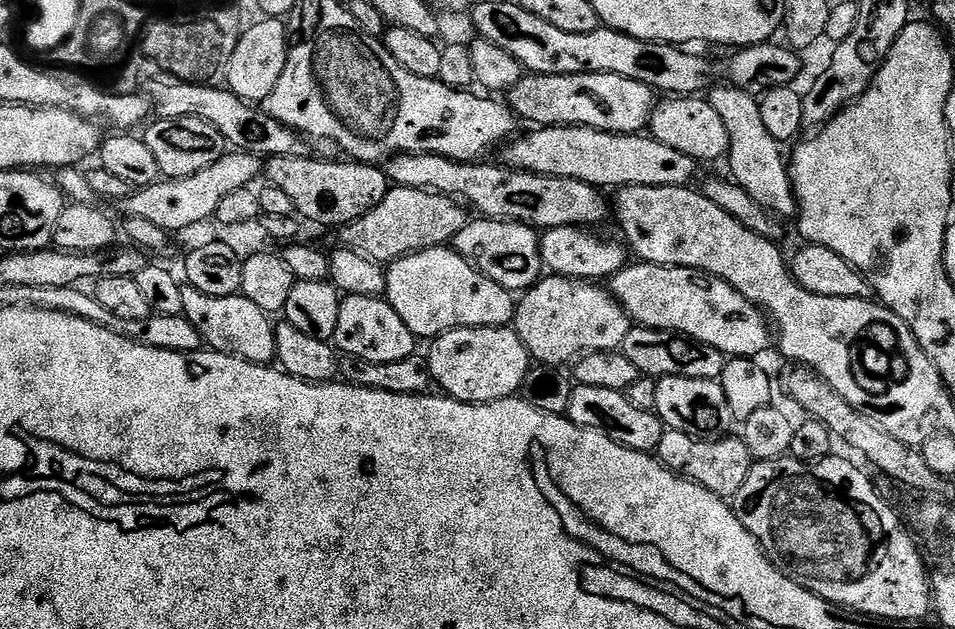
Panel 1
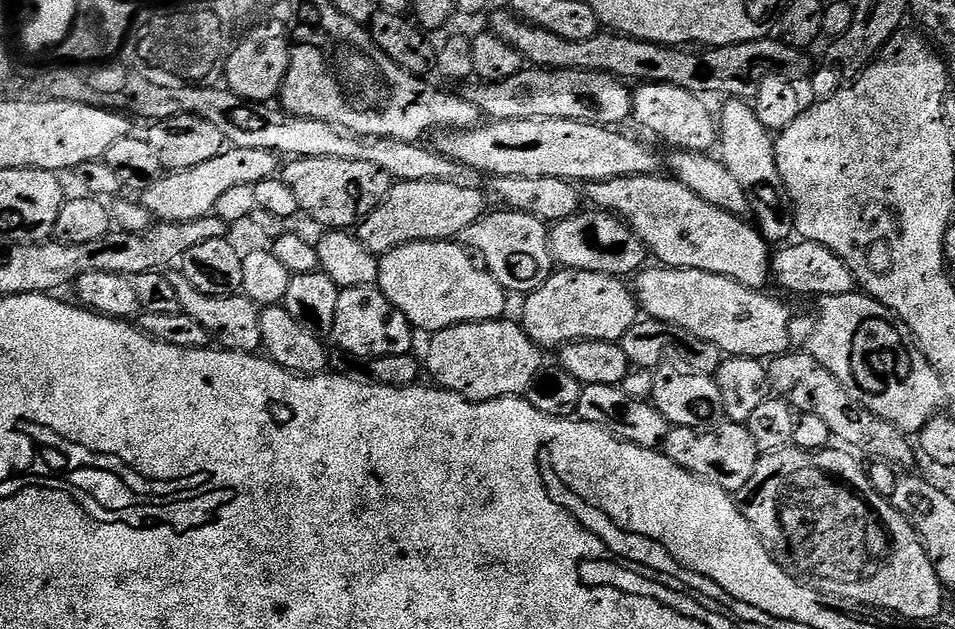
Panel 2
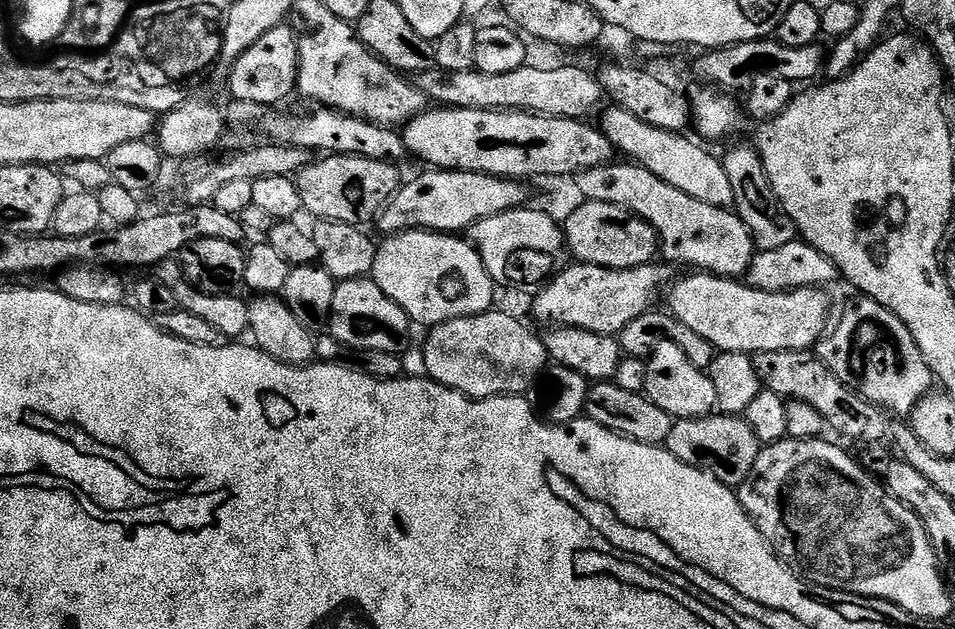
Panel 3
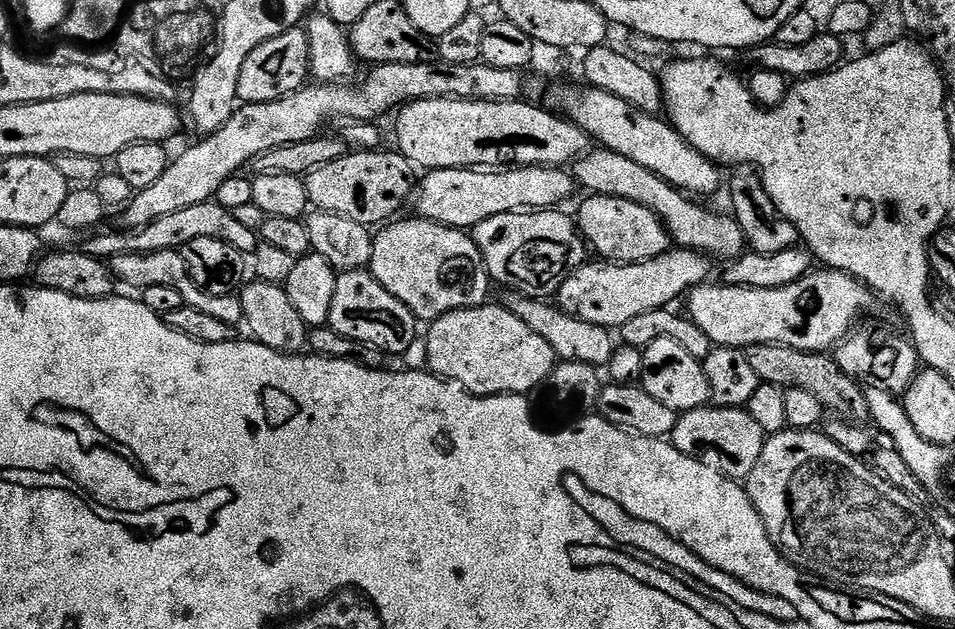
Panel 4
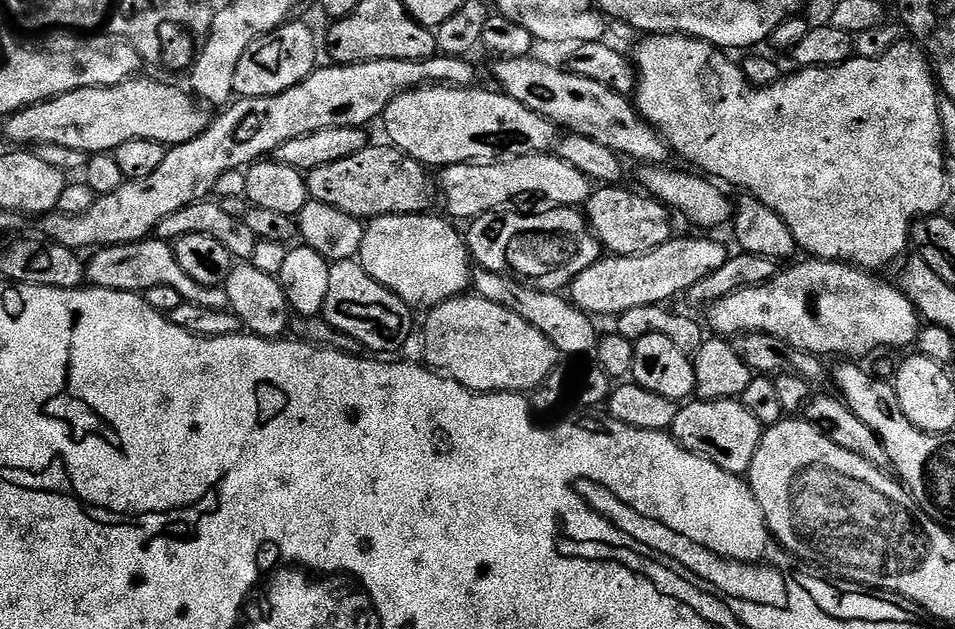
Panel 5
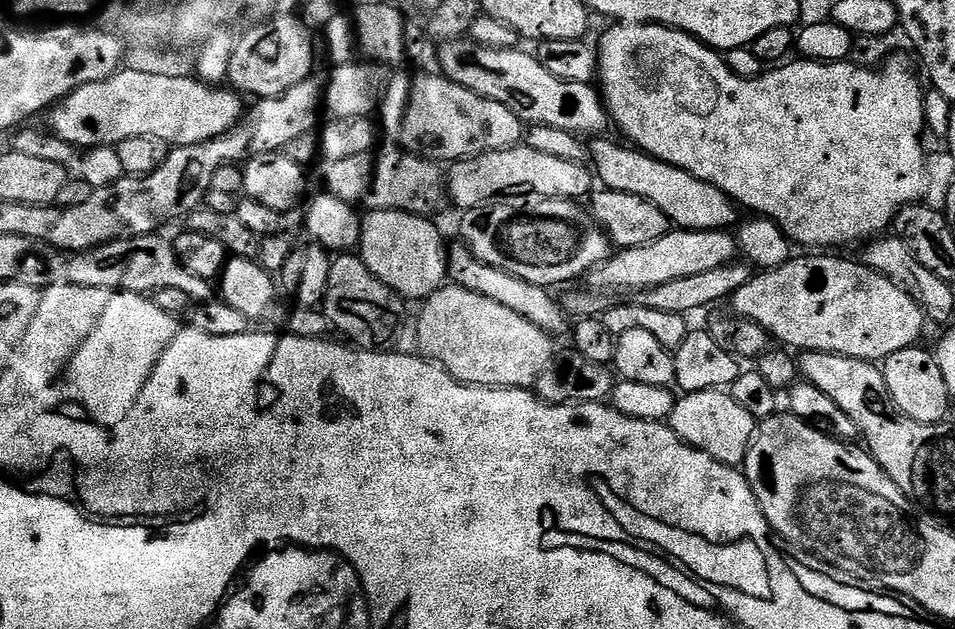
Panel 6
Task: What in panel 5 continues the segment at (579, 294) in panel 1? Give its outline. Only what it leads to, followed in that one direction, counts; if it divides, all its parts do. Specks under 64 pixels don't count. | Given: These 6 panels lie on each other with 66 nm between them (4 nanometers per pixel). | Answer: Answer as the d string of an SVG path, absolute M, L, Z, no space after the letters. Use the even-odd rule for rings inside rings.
M707 235L680 236L668 240L662 246L650 250L646 254L637 256L613 256L605 255L605 260L596 260L592 265L581 267L570 285L570 299L576 307L581 308L593 318L609 316L615 318L622 315L626 310L634 310L634 306L650 306L651 304L663 305L665 302L672 302L675 296L683 297L694 286L694 282L702 282L714 270L720 269L728 261L730 249L716 240L707 240Z

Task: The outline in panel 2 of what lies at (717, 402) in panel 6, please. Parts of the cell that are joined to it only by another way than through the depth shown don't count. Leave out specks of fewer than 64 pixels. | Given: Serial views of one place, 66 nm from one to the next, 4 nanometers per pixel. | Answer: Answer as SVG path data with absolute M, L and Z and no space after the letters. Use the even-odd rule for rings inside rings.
M731 422L698 426L697 428L690 426L669 427L662 451L674 463L682 466L682 470L701 476L714 486L733 494L742 490L742 486L746 486L746 482L750 482L750 474L754 474L754 466L762 455L754 438L750 438L747 424Z

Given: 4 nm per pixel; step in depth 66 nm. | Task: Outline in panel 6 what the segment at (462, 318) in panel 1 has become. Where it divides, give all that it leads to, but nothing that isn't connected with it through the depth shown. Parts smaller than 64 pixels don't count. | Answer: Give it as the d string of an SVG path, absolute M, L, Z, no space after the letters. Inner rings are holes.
M382 210L368 212L360 225L358 255L364 265L393 292L405 301L427 301L440 288L445 287L450 276L449 249L444 248L440 232L428 216L415 216L409 212Z

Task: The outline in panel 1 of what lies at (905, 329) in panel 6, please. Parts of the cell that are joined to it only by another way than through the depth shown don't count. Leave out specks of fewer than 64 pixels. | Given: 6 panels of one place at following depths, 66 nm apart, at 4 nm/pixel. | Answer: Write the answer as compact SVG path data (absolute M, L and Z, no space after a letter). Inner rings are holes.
M632 262L611 277L610 291L637 325L667 332L681 332L683 336L710 342L710 346L722 350L725 357L756 358L761 355L759 352L764 352L768 348L770 324L765 313L742 294L738 294L738 290L734 290L727 282L710 276L707 272L698 272L695 268L665 268L662 264Z

